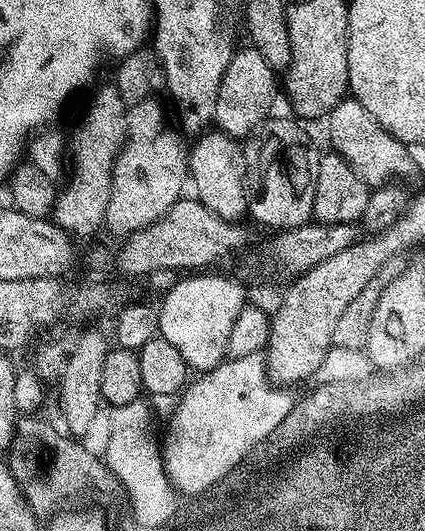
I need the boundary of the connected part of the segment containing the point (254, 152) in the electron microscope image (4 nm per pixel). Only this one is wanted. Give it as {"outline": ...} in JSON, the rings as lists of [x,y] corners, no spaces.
{"outline":[[[276,118],[265,119],[255,132],[251,140],[253,143],[247,144],[246,193],[248,215],[256,218],[262,226],[273,227],[273,232],[279,233],[300,227],[313,218],[314,185],[320,155],[312,148],[307,133],[299,127],[301,124],[295,118]]]}

